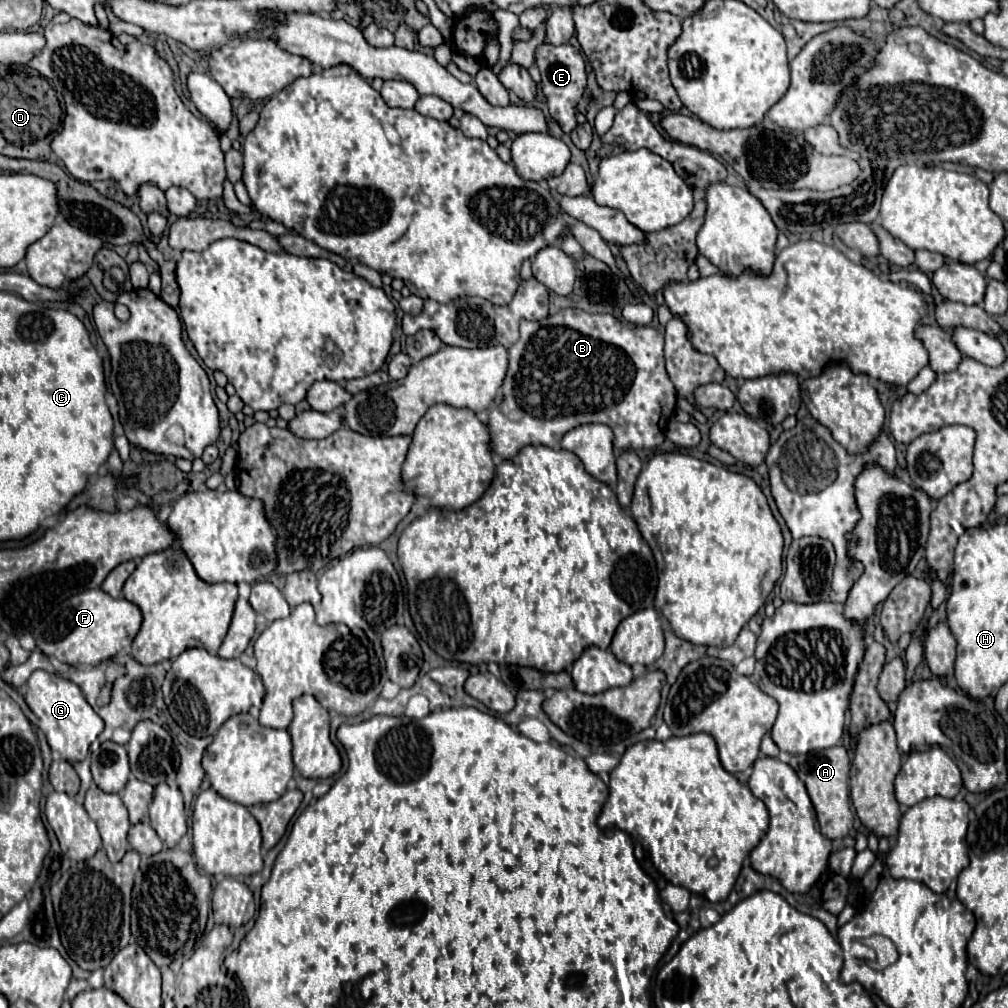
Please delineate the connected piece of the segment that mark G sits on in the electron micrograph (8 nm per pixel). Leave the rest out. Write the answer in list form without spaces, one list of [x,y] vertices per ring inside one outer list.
[[[33,671],[27,681],[27,687],[29,689],[25,693],[25,701],[29,709],[37,715],[37,727],[45,733],[49,747],[69,763],[83,761],[89,753],[89,745],[103,731],[103,719],[85,701],[81,689],[75,683],[59,675],[51,675],[47,671]]]

